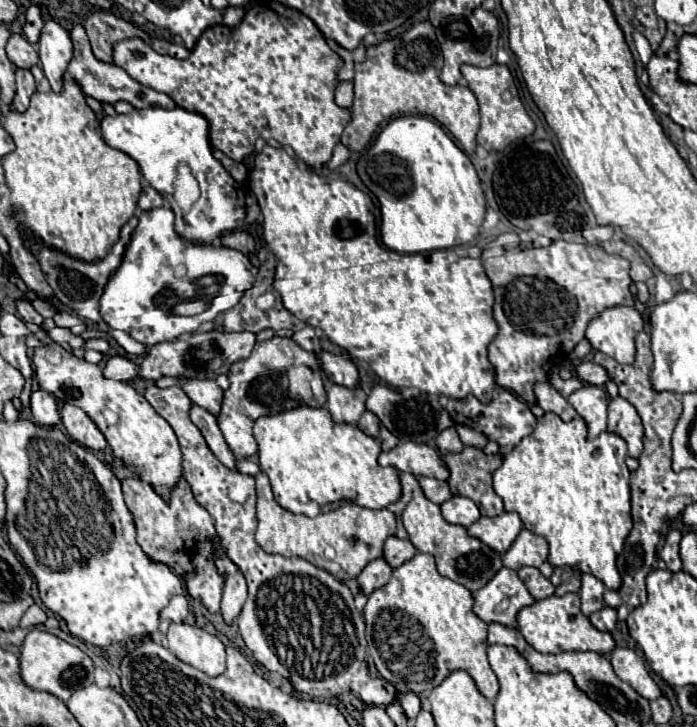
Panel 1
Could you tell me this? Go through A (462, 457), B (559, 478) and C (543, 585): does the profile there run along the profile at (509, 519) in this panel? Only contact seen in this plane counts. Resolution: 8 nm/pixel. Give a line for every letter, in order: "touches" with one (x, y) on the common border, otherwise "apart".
A: touches (493, 516)
B: touches (517, 514)
C: apart

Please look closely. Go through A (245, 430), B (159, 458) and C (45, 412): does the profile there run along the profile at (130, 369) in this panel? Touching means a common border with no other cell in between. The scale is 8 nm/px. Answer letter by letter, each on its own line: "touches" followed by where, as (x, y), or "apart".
A: apart
B: touches (113, 378)
C: apart

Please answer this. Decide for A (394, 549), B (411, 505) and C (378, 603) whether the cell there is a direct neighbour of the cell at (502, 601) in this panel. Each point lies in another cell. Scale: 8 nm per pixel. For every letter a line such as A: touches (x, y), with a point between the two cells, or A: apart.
A: apart
B: touches (490, 580)
C: touches (475, 612)

